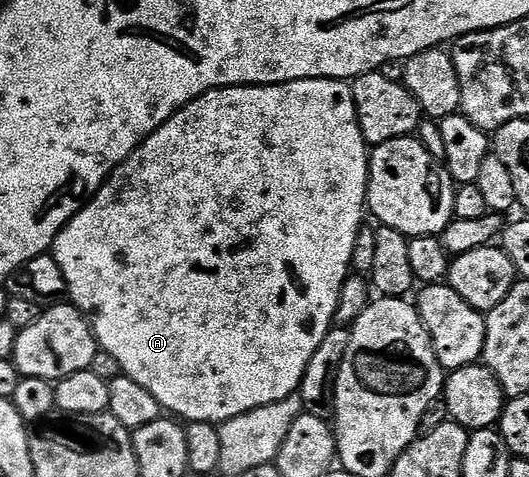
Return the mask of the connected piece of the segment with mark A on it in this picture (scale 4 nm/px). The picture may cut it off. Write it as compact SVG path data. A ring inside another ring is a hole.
M313 79L310 81L291 81L290 83L282 83L281 85L227 85L225 89L211 89L210 91L206 91L200 97L195 97L190 104L182 106L182 108L162 127L155 129L155 131L108 176L108 180L104 182L104 186L96 190L96 194L93 195L91 201L60 230L60 234L57 235L54 242L54 256L58 267L62 267L62 275L66 275L68 297L70 298L71 304L75 305L81 313L90 318L92 333L96 337L97 346L99 346L103 352L114 355L114 359L118 359L118 367L120 368L121 374L130 379L134 379L134 383L142 383L142 387L146 387L146 391L150 391L150 395L154 395L154 399L158 399L161 410L168 412L169 409L170 412L177 413L177 415L172 414L177 418L185 417L185 419L180 418L185 422L210 421L213 423L223 423L243 413L254 411L263 405L278 403L282 399L291 397L299 390L300 380L304 377L306 367L310 363L314 351L318 351L318 343L322 343L322 339L326 336L329 329L333 328L336 320L336 308L338 307L340 292L344 286L345 279L350 275L356 236L360 234L360 227L365 224L366 221L369 160L370 146L362 135L362 127L358 123L358 115L356 114L356 104L354 103L352 86L348 81Z

